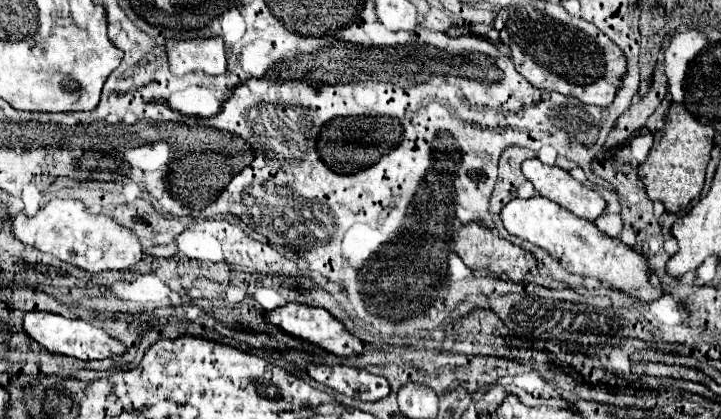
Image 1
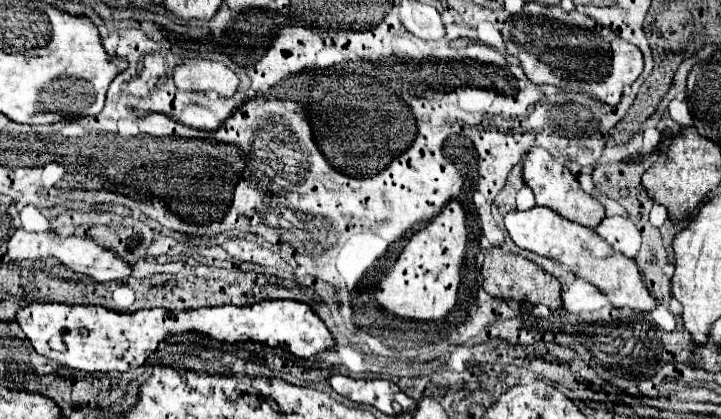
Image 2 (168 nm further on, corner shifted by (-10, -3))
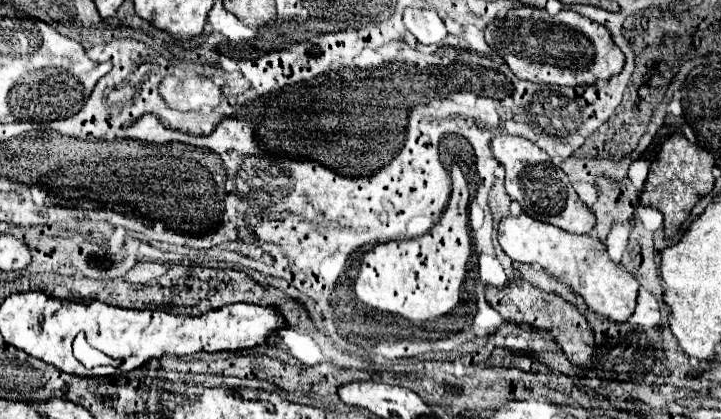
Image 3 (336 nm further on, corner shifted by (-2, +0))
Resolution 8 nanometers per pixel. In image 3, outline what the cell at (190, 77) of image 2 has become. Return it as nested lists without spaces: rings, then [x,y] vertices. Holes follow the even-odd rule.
[[[174,75],[162,79],[158,93],[168,107],[178,111],[198,111],[200,107],[216,107],[222,97],[220,87],[212,79],[180,79]]]

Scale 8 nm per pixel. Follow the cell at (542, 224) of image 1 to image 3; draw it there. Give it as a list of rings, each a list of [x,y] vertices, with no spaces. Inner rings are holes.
[[[522,213],[518,217],[502,219],[498,227],[498,241],[508,257],[520,263],[540,265],[548,275],[568,285],[578,297],[582,297],[590,311],[602,315],[604,319],[624,323],[634,313],[638,281],[620,265],[612,263],[606,253],[606,245],[600,239],[590,235],[572,235]]]

